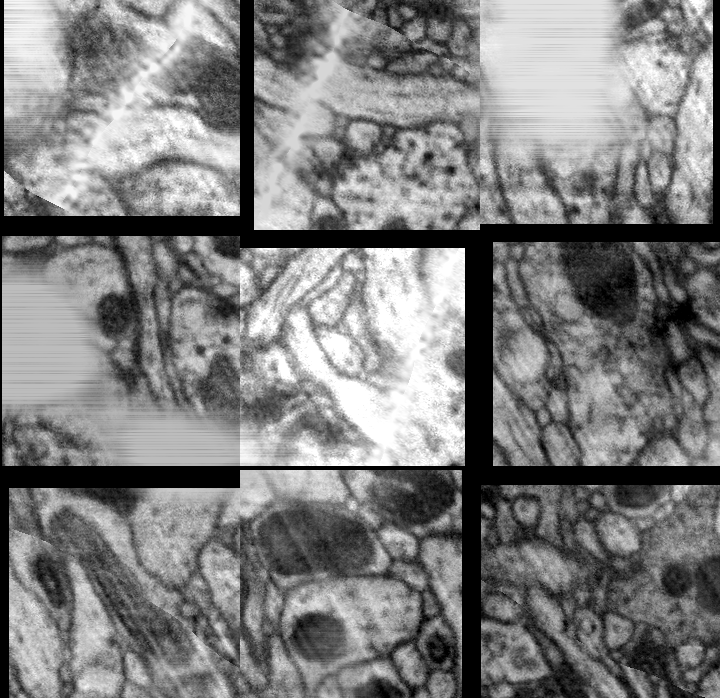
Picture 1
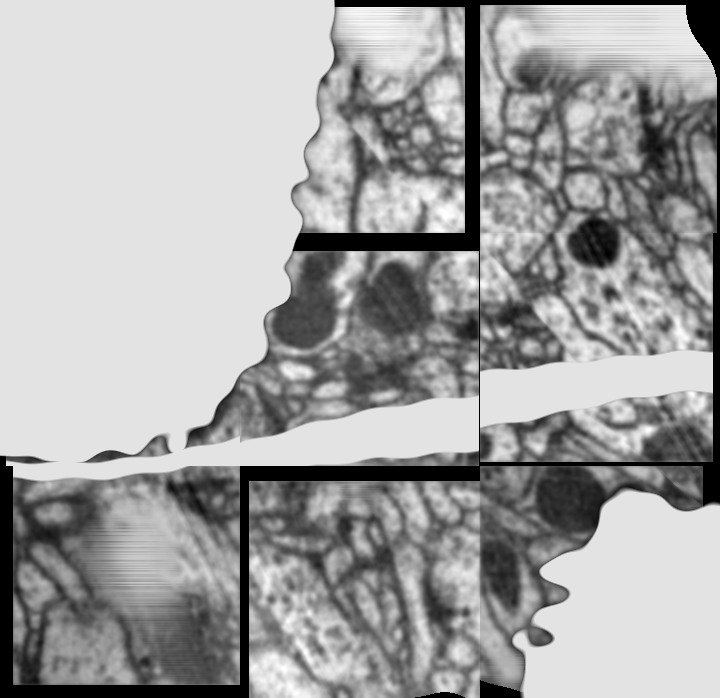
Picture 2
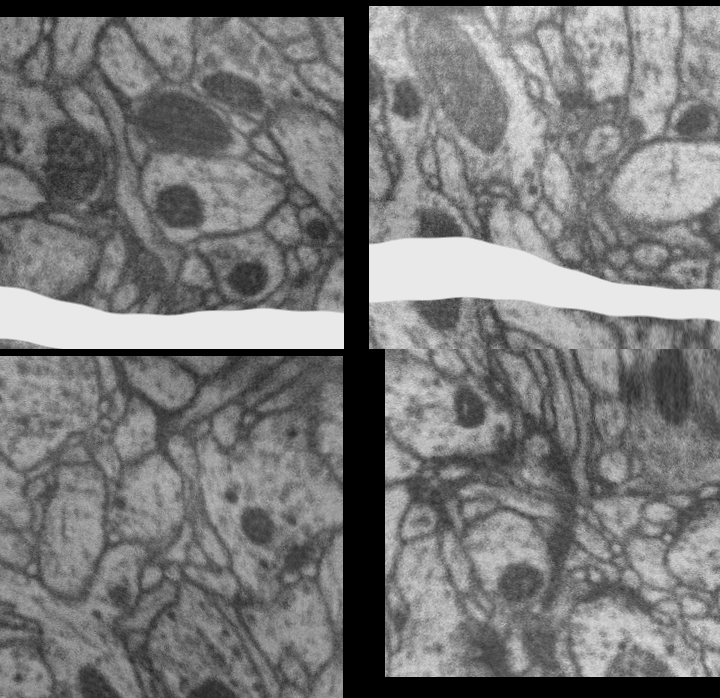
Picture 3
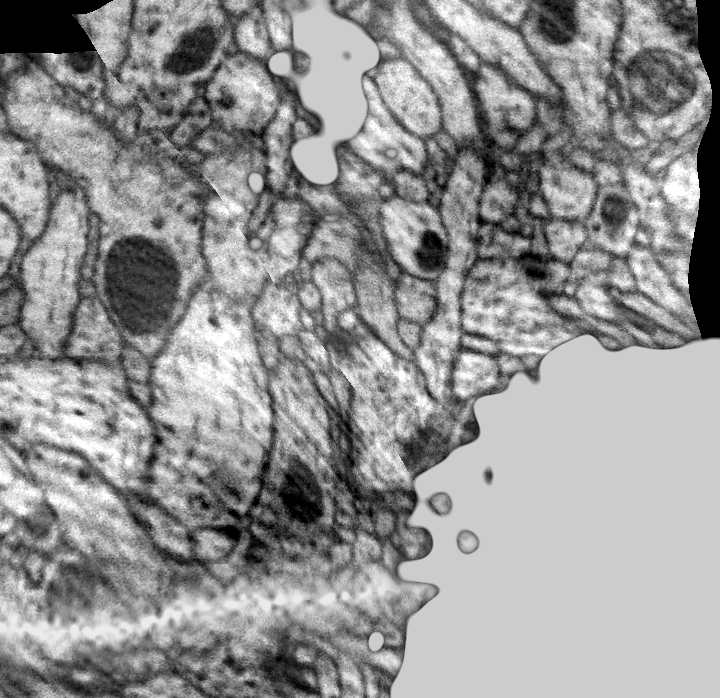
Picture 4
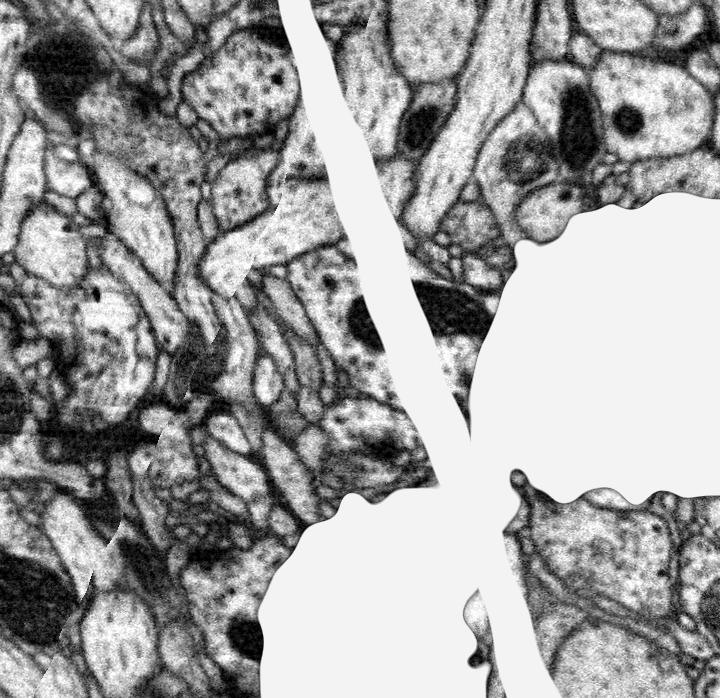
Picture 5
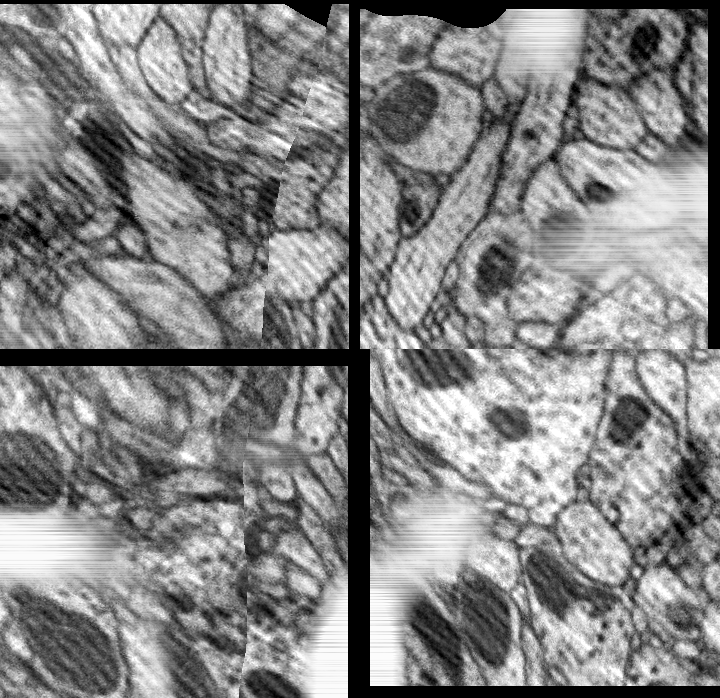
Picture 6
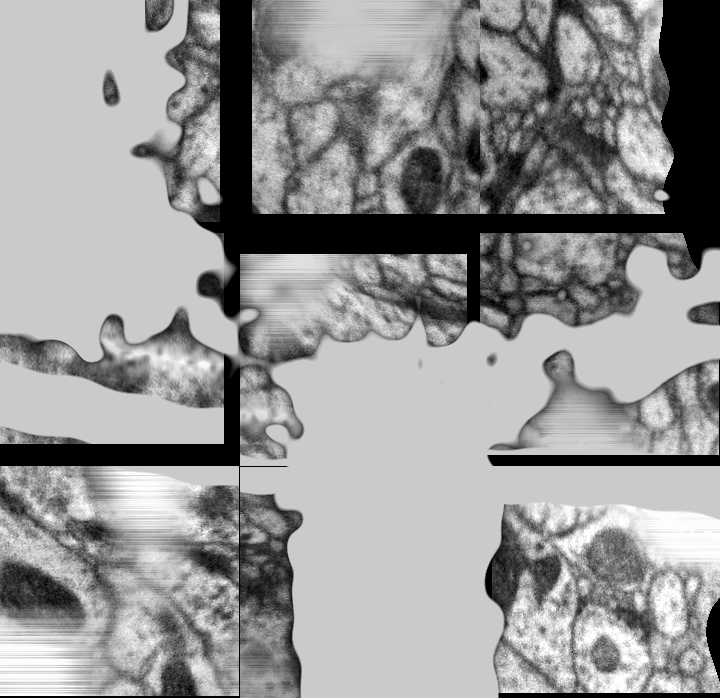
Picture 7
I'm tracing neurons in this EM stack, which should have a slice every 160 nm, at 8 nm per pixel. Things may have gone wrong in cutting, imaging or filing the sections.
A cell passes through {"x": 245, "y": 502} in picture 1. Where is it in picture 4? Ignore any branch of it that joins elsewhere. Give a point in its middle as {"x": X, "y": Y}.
{"x": 406, "y": 93}

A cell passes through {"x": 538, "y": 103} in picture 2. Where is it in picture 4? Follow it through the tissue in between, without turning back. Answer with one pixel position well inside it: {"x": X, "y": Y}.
{"x": 415, "y": 300}

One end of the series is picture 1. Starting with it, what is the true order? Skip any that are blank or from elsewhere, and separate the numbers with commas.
1, 3, 5, 6, 7, 2, 4

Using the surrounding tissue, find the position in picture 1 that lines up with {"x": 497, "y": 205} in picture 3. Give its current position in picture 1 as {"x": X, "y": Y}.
{"x": 679, "y": 250}

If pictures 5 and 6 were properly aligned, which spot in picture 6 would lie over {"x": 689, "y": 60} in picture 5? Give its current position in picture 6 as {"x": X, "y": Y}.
{"x": 672, "y": 158}

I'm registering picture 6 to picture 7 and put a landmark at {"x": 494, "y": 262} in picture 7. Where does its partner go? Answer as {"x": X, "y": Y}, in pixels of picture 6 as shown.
{"x": 575, "y": 332}

